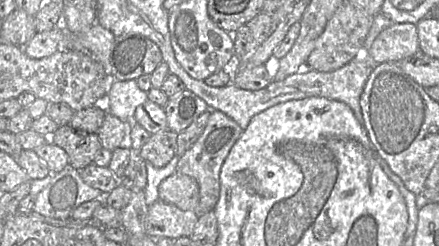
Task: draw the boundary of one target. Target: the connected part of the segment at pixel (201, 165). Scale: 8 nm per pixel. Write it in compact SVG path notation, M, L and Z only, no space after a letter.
M214 110L210 113L207 125L199 139L179 158L176 172L190 176L198 183L199 215L213 211L220 194L221 167L242 133L243 130L233 119L221 111Z

